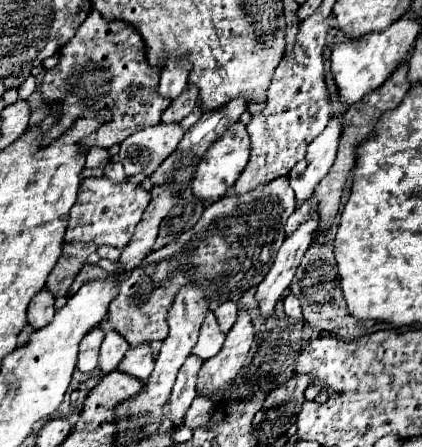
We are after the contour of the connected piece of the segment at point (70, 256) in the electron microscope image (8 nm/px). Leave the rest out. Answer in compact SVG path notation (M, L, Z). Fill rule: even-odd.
M67 243L61 251L61 257L57 261L57 265L53 267L53 273L49 273L47 279L47 287L55 297L63 297L69 295L69 287L73 283L73 279L77 277L77 273L83 267L83 261L95 253L97 247L95 245L81 245L81 243Z

